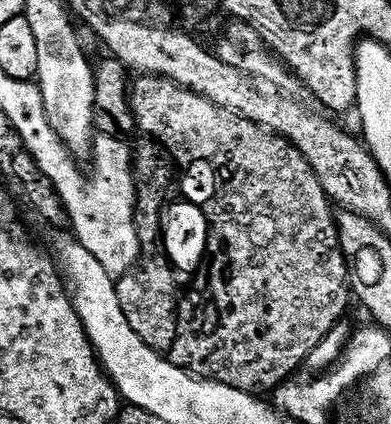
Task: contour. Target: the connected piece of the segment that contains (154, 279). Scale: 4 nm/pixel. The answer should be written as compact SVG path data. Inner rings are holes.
M142 75L134 84L132 81L131 103L137 142L151 144L153 148L157 148L163 158L163 166L169 166L167 187L171 189L173 186L179 186L179 188L186 186L188 190L185 190L185 196L187 196L187 200L183 200L185 204L229 204L229 214L223 218L221 226L213 228L213 236L209 240L209 250L203 254L196 254L196 247L189 248L188 257L181 259L179 270L174 271L169 266L161 269L159 265L155 264L152 266L149 276L143 278L141 267L137 266L120 277L116 281L119 306L123 306L123 314L127 314L127 322L131 322L131 330L135 330L135 334L139 334L141 341L148 348L162 353L165 359L170 360L175 366L179 366L195 376L207 380L217 380L221 384L231 385L235 389L243 389L245 392L266 394L265 392L270 391L269 393L272 393L292 377L289 375L300 364L304 365L308 361L315 346L319 346L319 342L323 342L323 338L327 338L327 334L331 334L333 327L346 319L345 311L349 308L349 300L351 301L351 273L341 249L334 205L331 203L329 195L323 190L319 178L315 178L315 170L311 170L307 158L290 140L284 140L283 137L267 131L266 128L260 128L258 124L243 118L237 112L220 108L218 104L212 104L207 98L194 92L188 92L183 86L165 80L162 76Z

